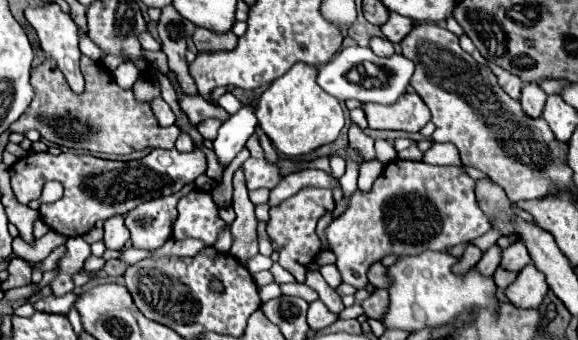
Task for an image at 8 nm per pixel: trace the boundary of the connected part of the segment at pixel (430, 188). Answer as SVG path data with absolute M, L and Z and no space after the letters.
M393 160L385 166L383 174L373 182L371 192L355 192L349 200L349 208L345 214L329 224L325 230L331 250L337 256L337 268L343 276L343 282L365 288L369 284L367 270L371 264L381 262L387 254L395 256L417 256L425 250L443 252L451 246L471 242L483 236L491 228L489 218L481 212L477 198L475 198L475 180L461 168L461 166L433 166L425 162L411 162L411 160Z

